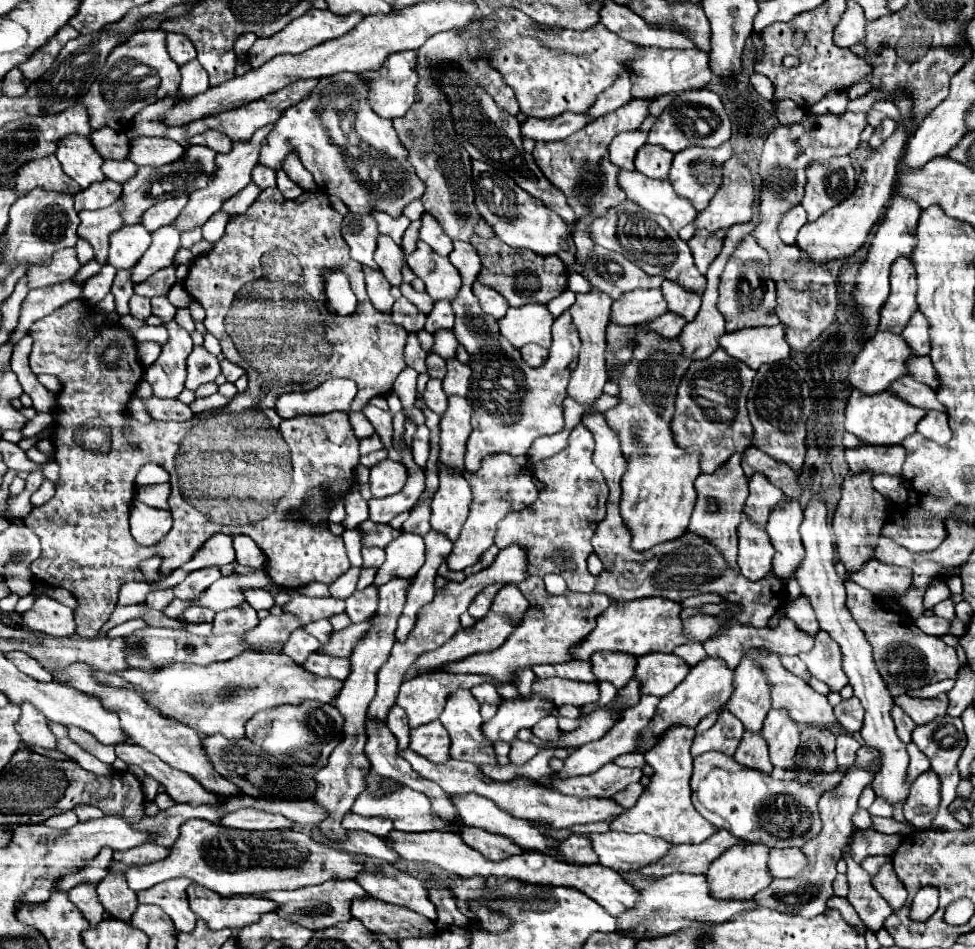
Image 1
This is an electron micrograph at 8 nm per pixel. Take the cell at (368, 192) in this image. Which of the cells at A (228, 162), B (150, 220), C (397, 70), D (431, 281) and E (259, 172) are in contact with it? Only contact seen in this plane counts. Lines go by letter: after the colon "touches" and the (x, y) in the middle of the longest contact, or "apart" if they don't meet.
A: touches (261, 144)
B: apart
C: touches (368, 99)
D: apart
E: touches (267, 166)

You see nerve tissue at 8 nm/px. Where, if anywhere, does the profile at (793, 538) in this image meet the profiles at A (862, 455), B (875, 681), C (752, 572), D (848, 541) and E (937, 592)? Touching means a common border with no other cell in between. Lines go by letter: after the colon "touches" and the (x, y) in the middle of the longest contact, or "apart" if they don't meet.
A: apart
B: touches (801, 543)
C: touches (771, 545)
D: apart
E: apart

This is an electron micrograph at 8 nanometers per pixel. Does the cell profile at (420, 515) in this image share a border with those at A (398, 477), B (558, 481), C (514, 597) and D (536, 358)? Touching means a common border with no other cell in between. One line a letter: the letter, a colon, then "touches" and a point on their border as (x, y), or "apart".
A: apart
B: apart
C: apart
D: apart

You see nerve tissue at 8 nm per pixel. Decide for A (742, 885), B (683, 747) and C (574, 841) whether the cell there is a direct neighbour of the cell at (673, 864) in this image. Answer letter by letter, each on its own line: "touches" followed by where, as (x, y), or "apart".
A: touches (719, 856)
B: touches (696, 843)
C: apart

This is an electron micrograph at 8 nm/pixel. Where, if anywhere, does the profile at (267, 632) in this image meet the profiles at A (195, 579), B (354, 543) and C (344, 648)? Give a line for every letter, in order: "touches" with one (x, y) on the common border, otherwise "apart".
A: apart
B: apart
C: apart

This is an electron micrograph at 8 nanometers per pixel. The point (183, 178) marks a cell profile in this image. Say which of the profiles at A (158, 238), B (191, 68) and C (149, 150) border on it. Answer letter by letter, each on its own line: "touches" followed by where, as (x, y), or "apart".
A: apart
B: apart
C: touches (166, 163)

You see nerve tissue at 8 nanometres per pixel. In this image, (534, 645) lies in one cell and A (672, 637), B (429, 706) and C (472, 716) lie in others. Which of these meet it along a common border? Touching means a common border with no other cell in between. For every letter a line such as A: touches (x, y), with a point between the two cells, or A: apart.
A: touches (590, 633)
B: touches (470, 673)
C: apart

